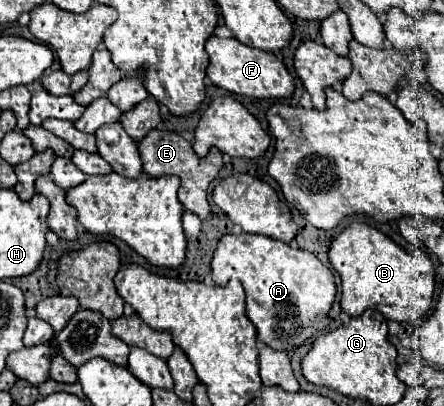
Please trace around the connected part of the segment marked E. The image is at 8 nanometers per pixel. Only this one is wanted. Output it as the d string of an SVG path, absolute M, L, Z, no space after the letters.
M154 129L142 141L138 141L138 149L140 149L140 157L144 161L144 173L146 175L150 175L150 177L178 175L182 179L178 199L184 205L184 209L196 213L200 219L210 217L212 211L210 211L206 189L210 187L210 183L214 181L214 177L218 175L218 171L222 167L222 153L216 147L210 149L206 157L198 157L192 149L192 143L182 139L178 133L166 131L166 129Z

